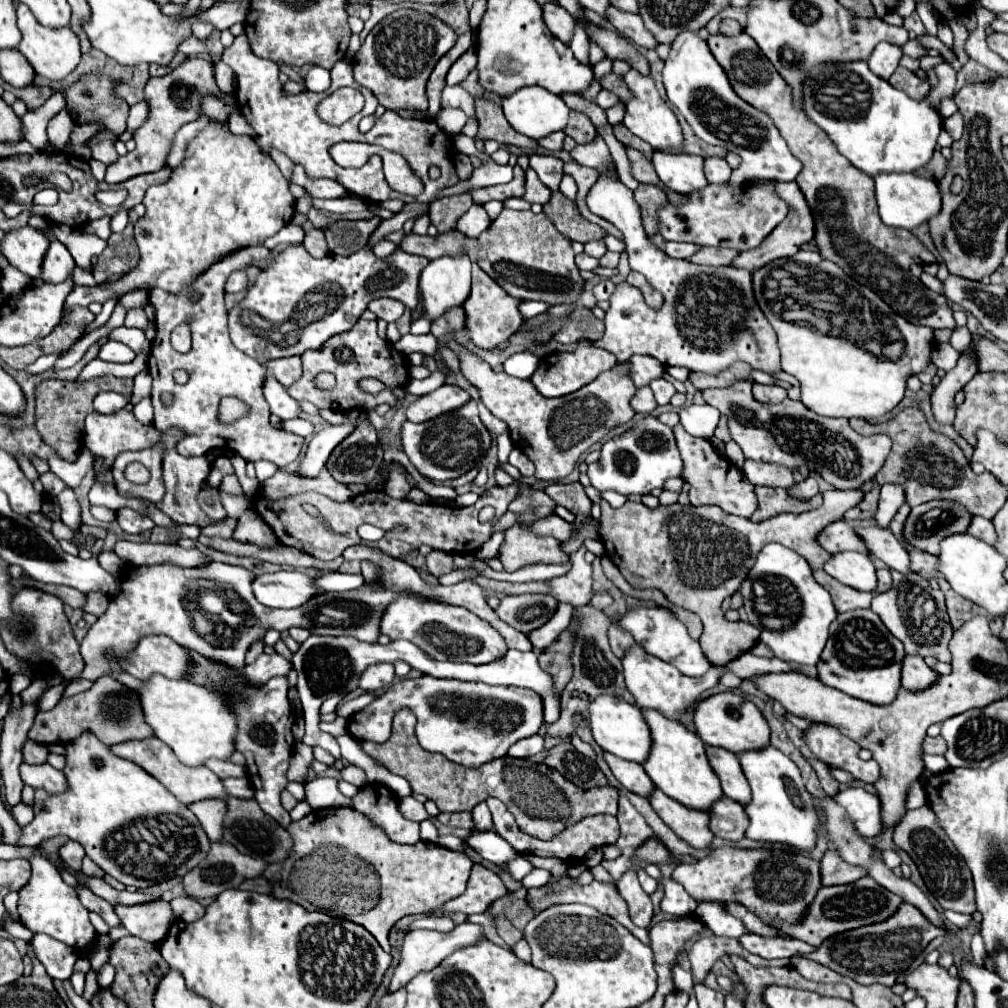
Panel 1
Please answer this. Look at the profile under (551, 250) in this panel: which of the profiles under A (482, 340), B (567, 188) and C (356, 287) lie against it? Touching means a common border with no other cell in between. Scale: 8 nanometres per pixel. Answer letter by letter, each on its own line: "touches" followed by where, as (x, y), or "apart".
A: touches (498, 283)
B: apart
C: touches (413, 253)

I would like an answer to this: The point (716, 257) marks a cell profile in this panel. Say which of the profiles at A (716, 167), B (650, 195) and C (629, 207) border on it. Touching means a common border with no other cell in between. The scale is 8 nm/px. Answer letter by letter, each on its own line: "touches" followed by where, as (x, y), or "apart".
A: apart
B: apart
C: touches (705, 264)

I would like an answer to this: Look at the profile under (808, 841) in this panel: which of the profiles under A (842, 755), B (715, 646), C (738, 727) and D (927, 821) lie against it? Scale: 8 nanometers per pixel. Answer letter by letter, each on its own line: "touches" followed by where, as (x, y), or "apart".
A: apart
B: apart
C: touches (753, 749)
D: apart

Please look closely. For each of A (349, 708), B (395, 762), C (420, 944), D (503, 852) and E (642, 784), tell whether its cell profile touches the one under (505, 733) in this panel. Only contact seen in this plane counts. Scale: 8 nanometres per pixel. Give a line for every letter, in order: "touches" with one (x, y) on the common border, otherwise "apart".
A: touches (364, 707)
B: touches (421, 745)
C: apart
D: apart
E: apart

